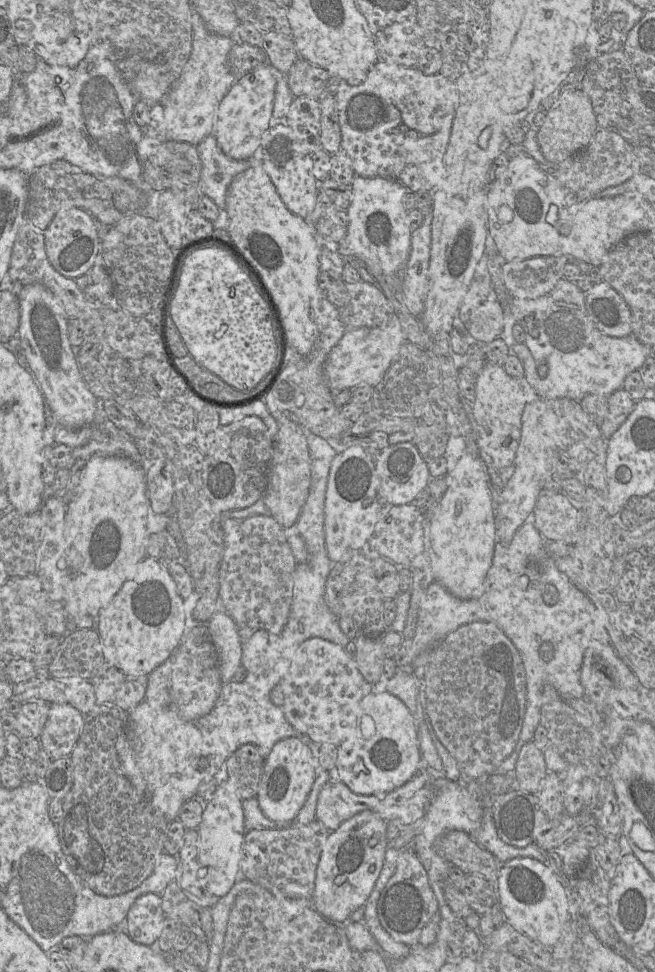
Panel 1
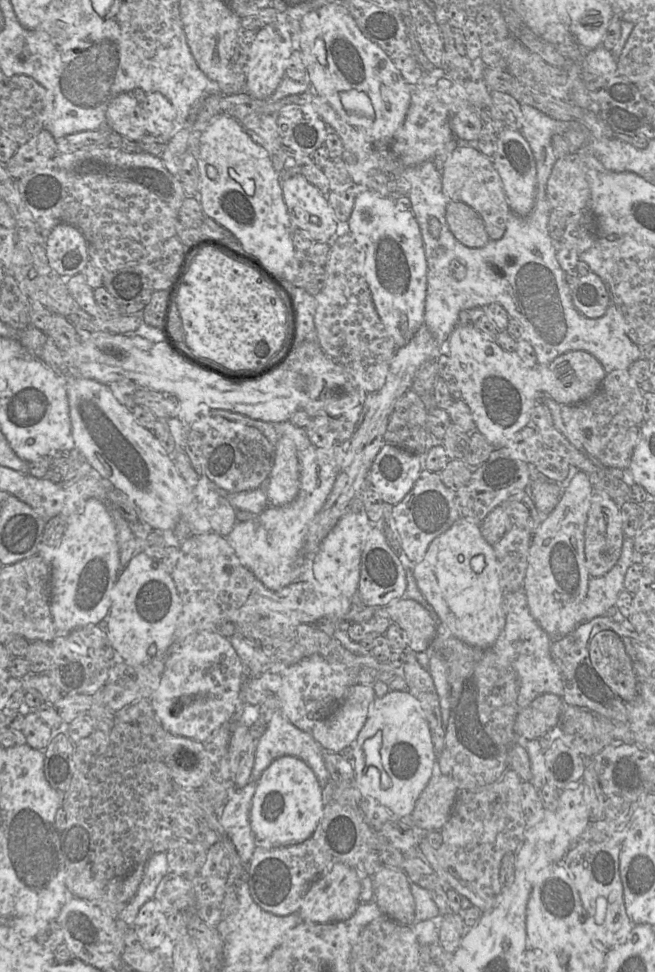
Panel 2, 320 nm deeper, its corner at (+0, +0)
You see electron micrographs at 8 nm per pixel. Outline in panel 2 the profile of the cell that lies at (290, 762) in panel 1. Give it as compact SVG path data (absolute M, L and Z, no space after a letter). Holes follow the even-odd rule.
M284 755L274 759L256 782L250 823L259 846L295 844L309 838L323 816L323 788L302 759Z

